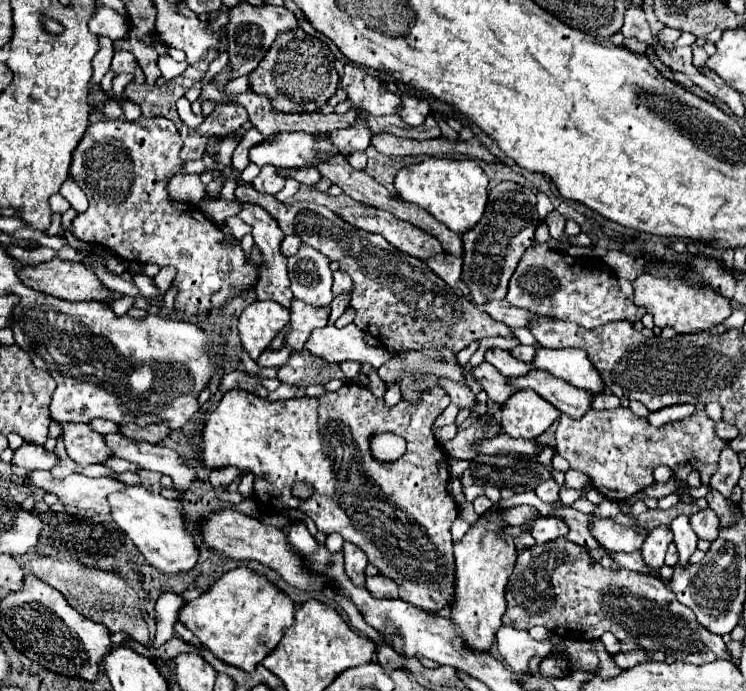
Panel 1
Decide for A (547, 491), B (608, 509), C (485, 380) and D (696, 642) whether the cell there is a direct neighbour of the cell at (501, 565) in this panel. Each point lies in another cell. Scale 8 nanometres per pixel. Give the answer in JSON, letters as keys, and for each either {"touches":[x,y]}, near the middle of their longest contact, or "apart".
{"A":"apart","B":"apart","C":"apart","D":{"touches":[505,587]}}

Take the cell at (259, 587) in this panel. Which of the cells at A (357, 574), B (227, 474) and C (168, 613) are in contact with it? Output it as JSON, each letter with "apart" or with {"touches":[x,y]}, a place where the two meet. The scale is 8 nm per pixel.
{"A":"apart","B":"apart","C":{"touches":[179,611]}}

